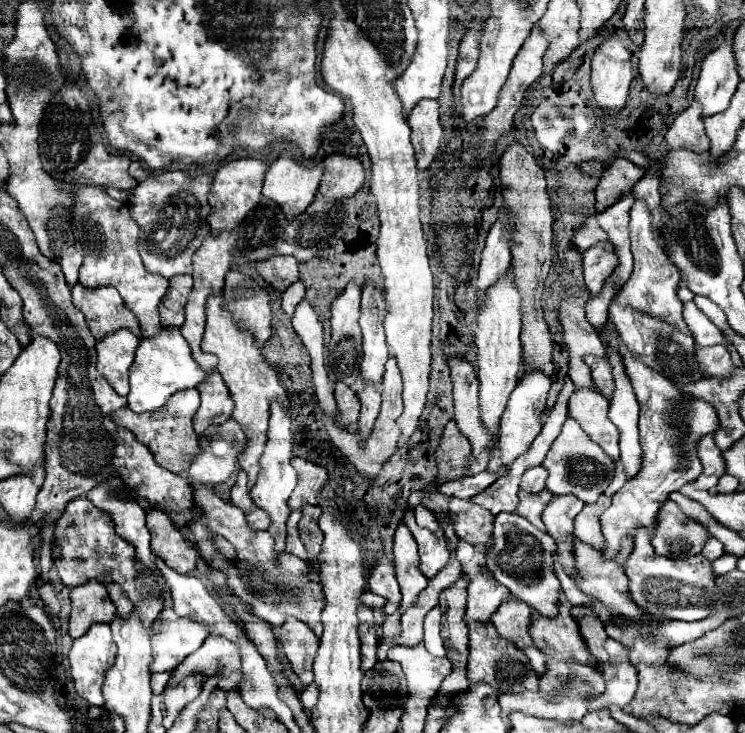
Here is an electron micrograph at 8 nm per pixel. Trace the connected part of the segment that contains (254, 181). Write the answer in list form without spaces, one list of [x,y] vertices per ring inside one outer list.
[[[242,157],[242,159],[234,159],[228,161],[226,165],[222,165],[218,169],[218,173],[214,175],[214,185],[210,191],[210,205],[212,205],[212,213],[210,213],[210,229],[212,233],[218,231],[232,231],[236,225],[242,223],[242,219],[246,217],[246,213],[258,205],[260,197],[262,197],[262,183],[264,183],[264,173],[268,169],[268,163],[262,159],[254,159],[254,157]]]

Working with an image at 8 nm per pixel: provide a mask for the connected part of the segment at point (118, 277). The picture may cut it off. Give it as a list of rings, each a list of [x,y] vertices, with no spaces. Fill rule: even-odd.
[[[78,187],[74,209],[74,235],[78,241],[78,251],[82,251],[84,257],[78,283],[86,289],[98,289],[104,285],[116,287],[124,303],[138,315],[144,337],[158,335],[158,305],[168,291],[168,281],[162,279],[162,275],[146,273],[146,269],[142,267],[142,259],[138,255],[140,227],[134,223],[128,205],[108,197],[106,191],[100,187]]]

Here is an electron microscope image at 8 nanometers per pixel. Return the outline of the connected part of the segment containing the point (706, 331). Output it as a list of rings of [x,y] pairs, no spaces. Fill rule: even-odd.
[[[684,305],[684,321],[696,341],[696,345],[714,345],[714,343],[722,343],[726,345],[722,331],[706,317],[702,315],[702,311],[696,305]]]

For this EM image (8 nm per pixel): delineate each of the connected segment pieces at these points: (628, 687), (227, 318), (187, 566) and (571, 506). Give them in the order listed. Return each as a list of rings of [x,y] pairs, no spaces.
[[[608,639],[604,647],[610,655],[610,661],[602,671],[605,679],[605,691],[599,697],[606,701],[606,705],[602,708],[607,705],[616,705],[616,707],[624,709],[636,693],[638,673],[634,671],[634,665],[628,659],[628,649],[624,645],[620,645],[614,639]]]
[[[222,293],[210,295],[208,303],[206,303],[206,327],[204,327],[204,335],[202,335],[202,351],[218,357],[216,371],[222,375],[222,379],[230,391],[230,397],[234,401],[232,419],[238,421],[238,425],[244,429],[244,433],[248,437],[248,445],[238,461],[240,461],[240,467],[248,475],[250,487],[256,483],[256,475],[260,471],[258,459],[262,457],[264,447],[266,447],[266,429],[268,429],[268,417],[270,417],[268,403],[270,403],[270,399],[278,399],[288,405],[286,391],[280,385],[276,371],[262,357],[260,349],[254,343],[256,341],[250,335],[250,331],[236,327],[236,323],[232,321],[232,313],[224,309],[224,295]]]
[[[146,509],[146,527],[152,535],[154,555],[178,573],[190,573],[198,561],[198,549],[184,533],[174,525],[174,521],[158,509]]]
[[[574,495],[552,497],[542,513],[548,535],[556,541],[558,549],[554,551],[554,561],[558,561],[564,573],[570,575],[570,539],[572,539],[572,521],[582,511],[584,503]]]

